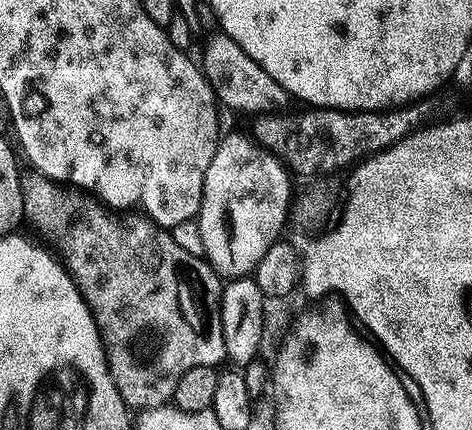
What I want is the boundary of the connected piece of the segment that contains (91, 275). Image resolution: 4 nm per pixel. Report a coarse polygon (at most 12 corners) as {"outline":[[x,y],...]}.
{"outline":[[35,179],[128,410],[224,364],[224,282],[143,215]]}

